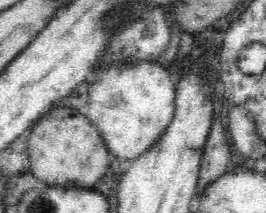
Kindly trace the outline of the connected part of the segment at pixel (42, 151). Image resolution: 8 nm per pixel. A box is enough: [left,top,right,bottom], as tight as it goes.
[27,107,110,188]

